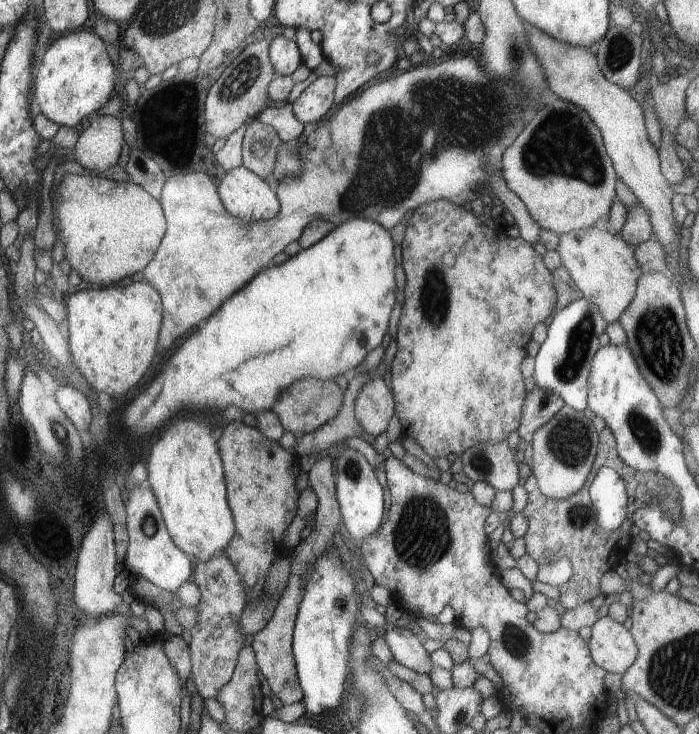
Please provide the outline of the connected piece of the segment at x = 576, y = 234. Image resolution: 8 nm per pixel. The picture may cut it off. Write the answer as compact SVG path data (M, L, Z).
M604 220L586 229L559 234L558 245L554 248L560 256L561 266L567 269L583 298L599 309L607 324L618 320L635 294L642 270L633 258L634 248L620 237L620 233L608 231Z

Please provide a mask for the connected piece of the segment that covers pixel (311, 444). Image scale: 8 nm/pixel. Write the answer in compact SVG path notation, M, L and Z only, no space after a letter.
M387 348L384 350L381 362L376 368L365 372L355 372L351 381L342 394L342 405L337 411L337 414L323 423L318 429L297 436L296 446L292 453L295 456L317 454L328 451L332 444L343 442L344 439L352 436L358 436L363 433L362 428L354 417L354 404L358 390L363 386L363 383L369 379L374 379L377 374L382 378L385 372L392 367L395 348Z

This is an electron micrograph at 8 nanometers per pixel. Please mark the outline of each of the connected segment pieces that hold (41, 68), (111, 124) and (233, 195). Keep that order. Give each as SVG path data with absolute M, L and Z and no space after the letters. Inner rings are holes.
M76 30L59 36L47 47L33 78L33 96L40 113L59 126L79 124L83 116L98 112L111 98L113 64L107 55L104 40L94 32Z
M98 114L77 137L74 144L75 161L86 170L106 170L116 164L123 144L120 119Z
M243 165L230 168L216 191L225 210L244 221L271 220L279 210L278 198L270 182Z

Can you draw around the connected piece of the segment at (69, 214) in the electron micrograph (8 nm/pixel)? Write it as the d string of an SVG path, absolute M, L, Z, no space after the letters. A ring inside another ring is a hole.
M65 173L49 194L55 202L64 257L90 287L106 287L141 271L153 258L166 229L159 202L130 181Z

